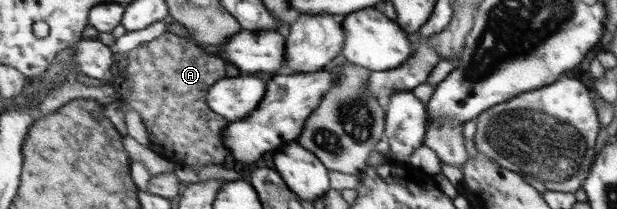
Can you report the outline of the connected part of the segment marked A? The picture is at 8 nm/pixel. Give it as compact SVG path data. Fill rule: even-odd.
M168 31L155 39L154 41L145 43L144 45L132 50L128 53L129 68L128 75L133 76L134 84L133 91L127 101L129 102L124 109L124 113L129 113L135 110L141 114L141 117L148 127L148 132L153 140L152 149L155 152L161 153L172 161L178 159L178 163L186 159L186 163L194 163L192 167L200 167L210 163L222 164L226 157L226 143L224 143L224 134L230 123L226 118L216 114L215 111L210 111L207 97L209 90L219 81L226 77L226 63L224 59L220 59L219 54L206 52L204 48L190 42L187 38L174 35ZM176 119L182 119L184 123L196 123L194 131L198 133L200 139L196 139L194 149L176 149Z

